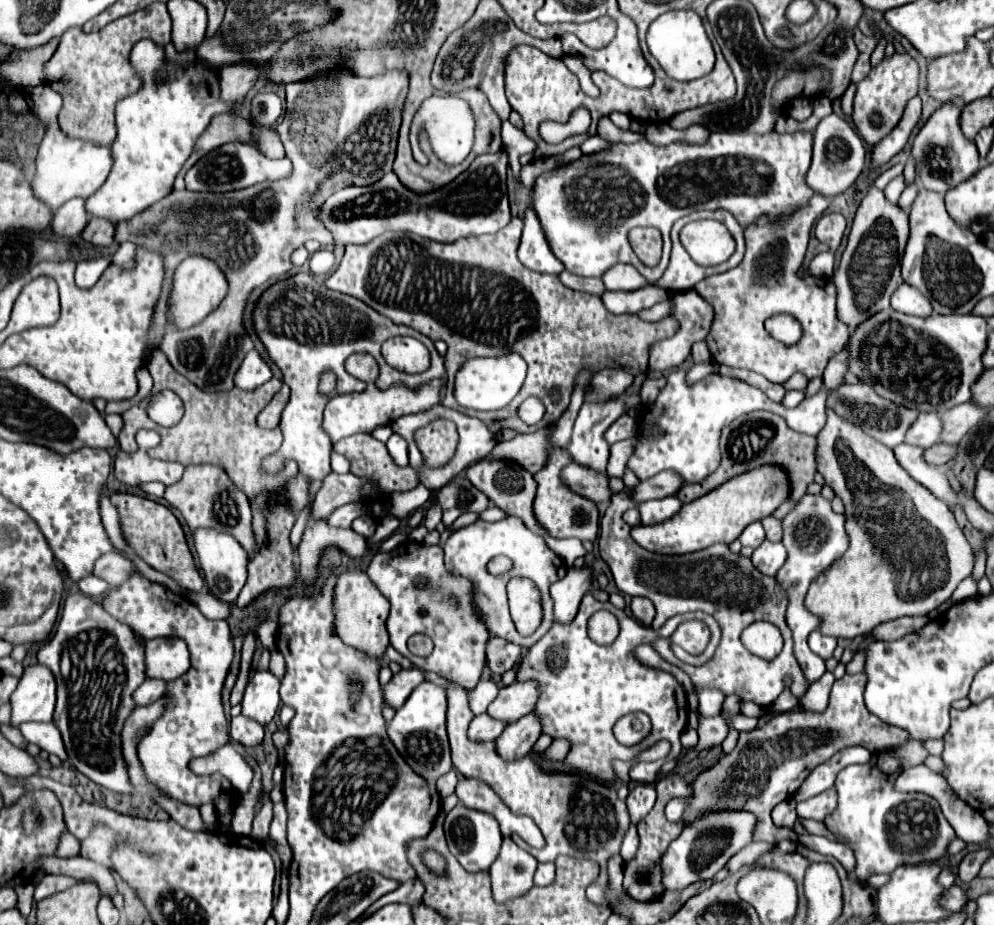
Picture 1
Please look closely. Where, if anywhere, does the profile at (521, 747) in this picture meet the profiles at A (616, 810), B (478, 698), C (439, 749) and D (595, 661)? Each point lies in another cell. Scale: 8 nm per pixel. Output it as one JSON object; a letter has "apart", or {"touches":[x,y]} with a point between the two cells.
{"A":{"touches":[510,758]},"B":"apart","C":"apart","D":{"touches":[540,720]}}

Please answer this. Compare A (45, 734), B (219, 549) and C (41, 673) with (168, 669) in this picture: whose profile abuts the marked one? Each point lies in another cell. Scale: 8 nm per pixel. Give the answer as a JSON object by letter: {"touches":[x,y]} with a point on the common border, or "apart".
{"A":"apart","B":"apart","C":"apart"}

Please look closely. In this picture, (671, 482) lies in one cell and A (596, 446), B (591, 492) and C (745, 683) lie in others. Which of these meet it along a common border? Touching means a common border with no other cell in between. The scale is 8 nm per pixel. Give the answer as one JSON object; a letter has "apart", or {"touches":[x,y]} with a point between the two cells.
{"A":"apart","B":"apart","C":{"touches":[631,498]}}

